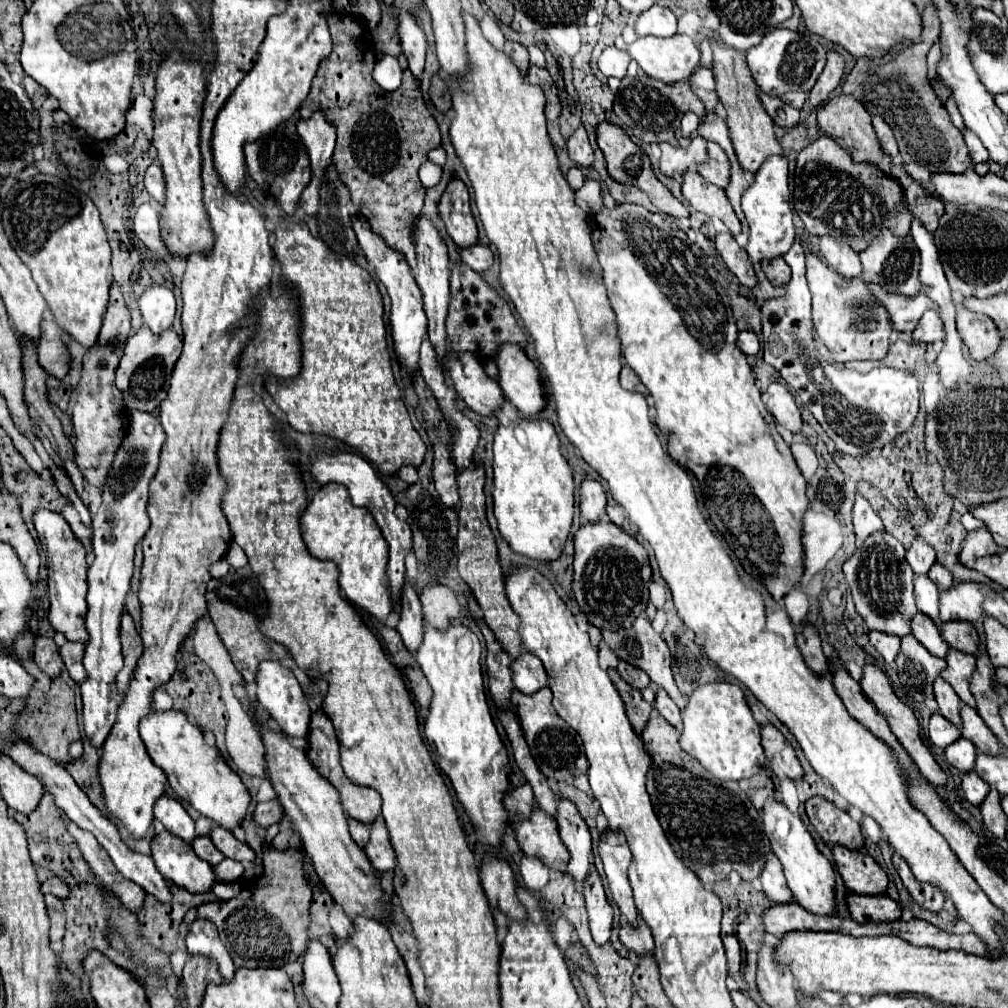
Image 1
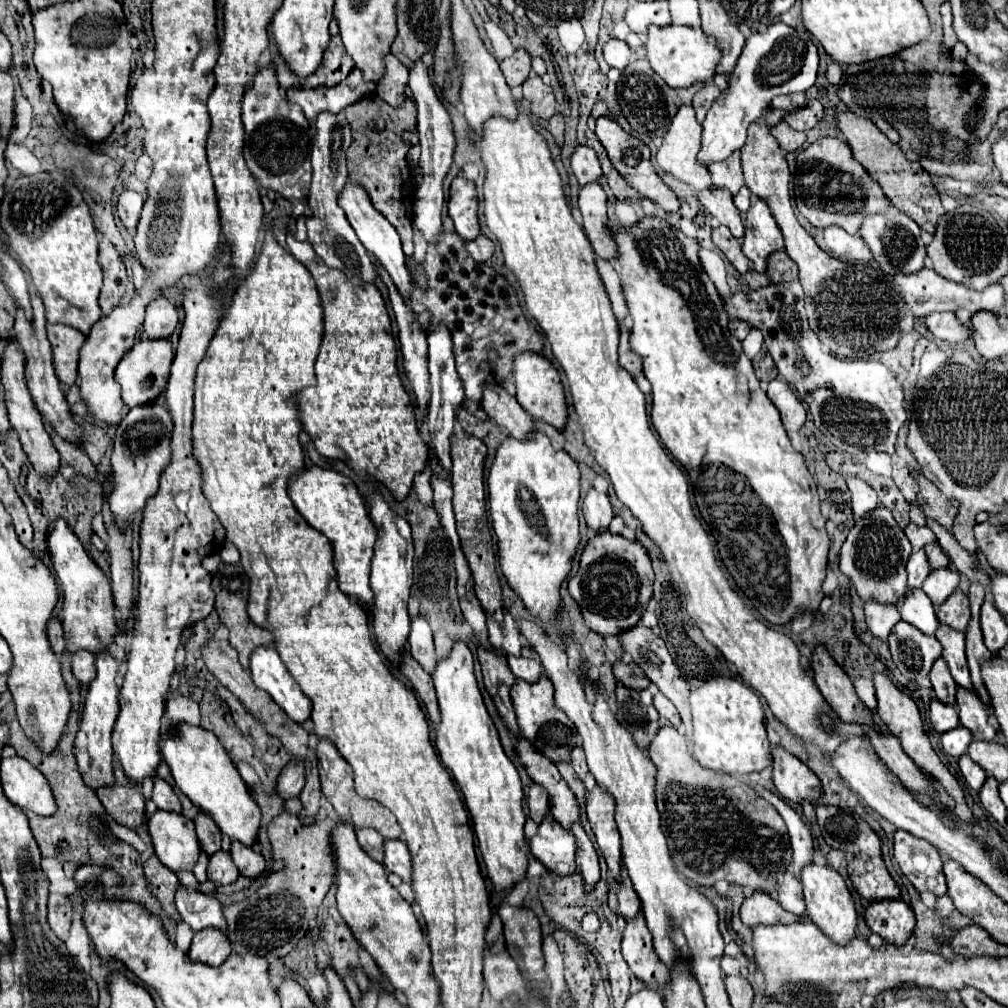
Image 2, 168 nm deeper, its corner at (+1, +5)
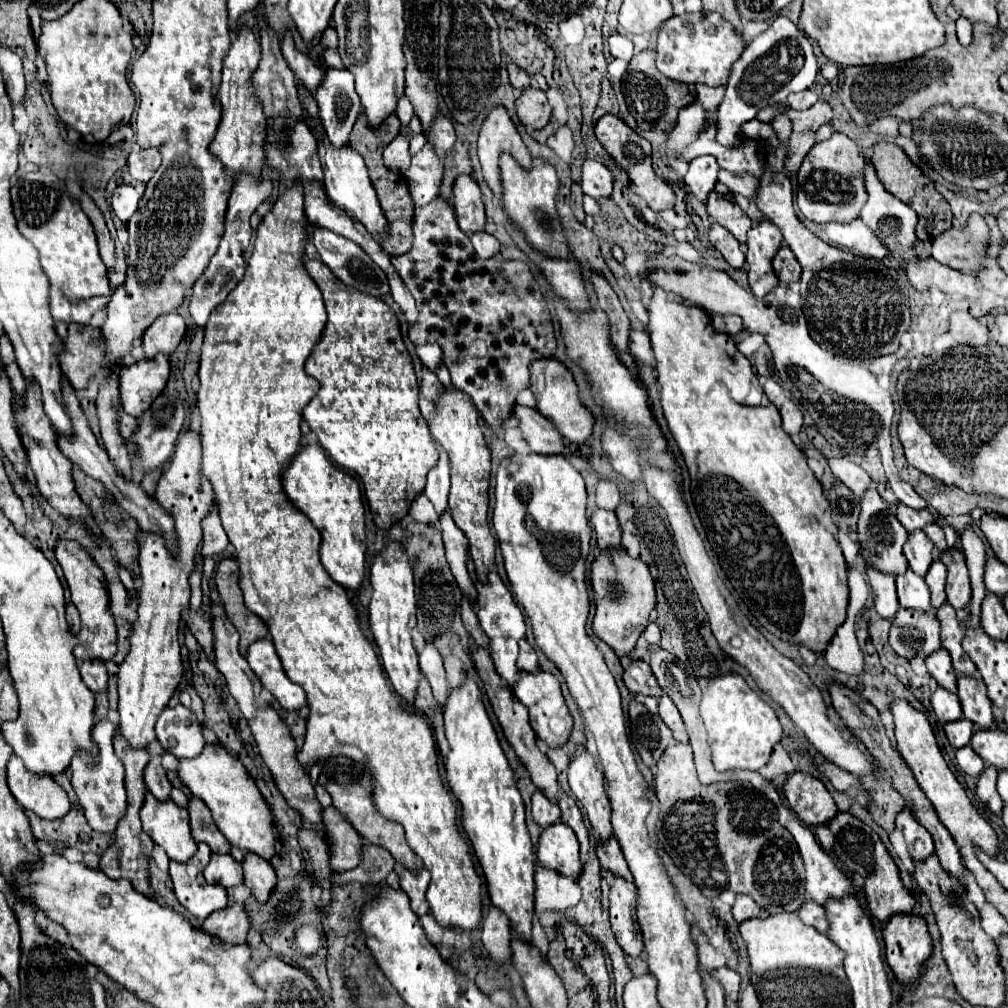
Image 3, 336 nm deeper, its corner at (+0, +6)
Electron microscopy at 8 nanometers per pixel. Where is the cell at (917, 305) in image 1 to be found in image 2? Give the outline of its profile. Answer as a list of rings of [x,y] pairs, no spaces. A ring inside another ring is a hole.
[[[924,268],[918,274],[896,274],[894,276],[894,284],[902,290],[902,296],[906,300],[906,310],[910,314],[914,314],[916,318],[924,318],[930,312],[958,312],[958,310],[968,310],[968,312],[978,312],[978,310],[988,310],[998,314],[1004,306],[1004,288],[1000,284],[988,286],[986,290],[978,292],[978,290],[966,290],[966,286],[958,286],[956,282],[950,282],[942,276],[938,276],[934,270]]]

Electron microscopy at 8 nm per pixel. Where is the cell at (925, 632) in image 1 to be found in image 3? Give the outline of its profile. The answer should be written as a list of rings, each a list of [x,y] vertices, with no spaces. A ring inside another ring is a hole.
[[[907,569],[903,575],[897,575],[897,595],[899,595],[899,605],[905,609],[931,611],[927,583],[911,569]]]

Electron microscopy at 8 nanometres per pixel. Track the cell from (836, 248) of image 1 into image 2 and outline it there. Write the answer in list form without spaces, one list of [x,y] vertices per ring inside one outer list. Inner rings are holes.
[[[838,226],[826,228],[824,230],[824,240],[826,240],[828,252],[842,262],[858,262],[858,260],[868,262],[872,258],[868,246],[862,244],[860,236],[852,236]]]

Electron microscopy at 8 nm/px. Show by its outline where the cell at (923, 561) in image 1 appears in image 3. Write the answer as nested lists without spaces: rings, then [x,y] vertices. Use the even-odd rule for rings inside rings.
[[[903,503],[897,505],[895,515],[897,515],[897,519],[901,521],[901,525],[903,525],[907,531],[923,529],[925,525],[929,525],[929,523],[935,521],[929,509],[913,509],[913,507],[907,507],[907,505],[903,505]]]

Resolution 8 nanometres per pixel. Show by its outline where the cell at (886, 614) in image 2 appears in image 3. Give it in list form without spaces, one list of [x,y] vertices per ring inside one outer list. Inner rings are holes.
[[[867,565],[867,577],[873,589],[873,603],[881,617],[893,621],[895,611],[899,609],[897,593],[895,593],[895,577],[889,573],[877,571],[873,565]]]

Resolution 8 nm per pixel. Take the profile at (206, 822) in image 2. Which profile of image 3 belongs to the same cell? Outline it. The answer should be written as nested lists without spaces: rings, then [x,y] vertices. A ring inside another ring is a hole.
[[[195,795],[189,797],[189,827],[195,843],[207,843],[211,853],[229,853],[229,841],[219,833],[207,805]]]

